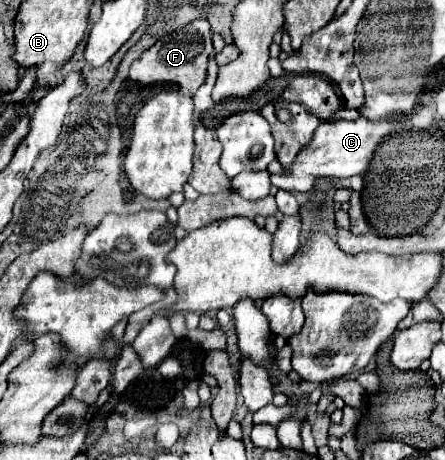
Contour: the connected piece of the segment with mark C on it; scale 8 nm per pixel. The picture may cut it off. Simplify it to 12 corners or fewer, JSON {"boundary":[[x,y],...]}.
{"boundary":[[323,121],[297,159],[270,176],[285,191],[319,177],[363,175],[377,145],[405,121]]}

